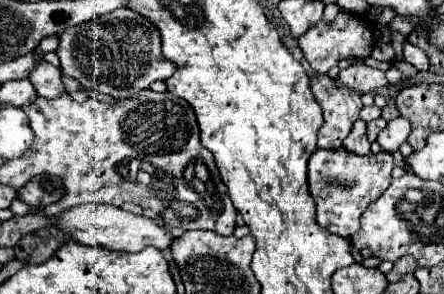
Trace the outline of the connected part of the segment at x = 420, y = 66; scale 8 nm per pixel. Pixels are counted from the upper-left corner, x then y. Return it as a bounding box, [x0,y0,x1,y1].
[404,43,428,71]

